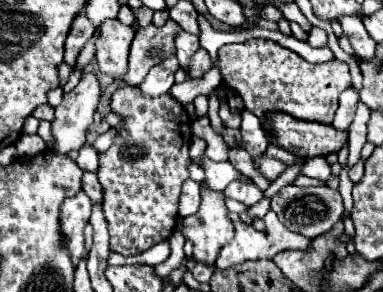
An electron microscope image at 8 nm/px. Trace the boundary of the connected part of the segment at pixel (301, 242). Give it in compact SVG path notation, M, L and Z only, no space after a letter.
M274 211L266 215L266 231L256 231L252 225L236 223L234 239L220 249L216 259L218 269L228 269L232 265L250 261L250 259L272 259L276 253L288 249L308 249L314 239L300 237L280 223Z

